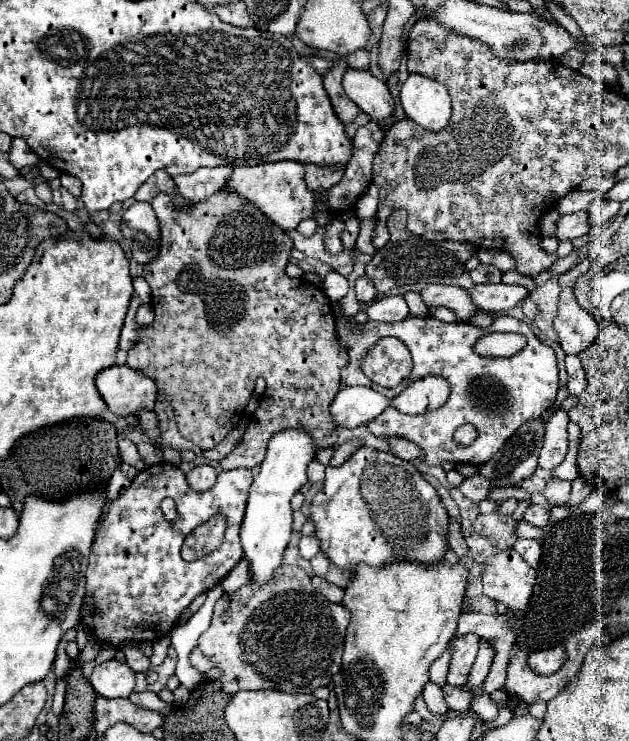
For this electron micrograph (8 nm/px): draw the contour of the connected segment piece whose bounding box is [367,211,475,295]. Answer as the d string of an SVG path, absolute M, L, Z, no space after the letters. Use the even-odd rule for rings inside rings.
M395 211L389 217L389 231L391 239L383 249L375 253L371 263L367 265L367 277L375 283L377 295L383 295L391 287L401 287L401 285L411 285L419 283L431 277L456 277L451 283L468 289L474 284L471 281L469 272L465 272L465 261L475 253L475 247L467 243L457 243L457 241L427 241L423 237L417 237L407 231L405 227L405 213ZM461 273L463 273L461 275ZM457 275L461 275L457 277Z

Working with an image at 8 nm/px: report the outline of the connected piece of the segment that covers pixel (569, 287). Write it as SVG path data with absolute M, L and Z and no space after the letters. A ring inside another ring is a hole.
M585 257L577 267L559 275L559 311L553 321L553 329L559 335L559 345L565 353L581 353L585 351L597 337L597 321L591 313L579 307L573 295L573 287L579 275L583 275L591 267L591 259Z

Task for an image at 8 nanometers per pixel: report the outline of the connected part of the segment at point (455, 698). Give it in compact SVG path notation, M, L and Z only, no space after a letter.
M445 685L443 687L443 699L447 703L449 711L467 711L469 709L469 689L455 689Z

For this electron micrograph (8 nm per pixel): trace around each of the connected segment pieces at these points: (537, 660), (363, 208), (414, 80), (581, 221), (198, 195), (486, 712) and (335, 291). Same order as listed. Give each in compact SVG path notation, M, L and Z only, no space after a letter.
M559 645L555 649L535 651L533 655L529 655L527 663L535 675L553 675L555 671L559 671L559 665L563 665L565 659L567 655L563 653L563 647Z
M371 185L361 201L357 201L357 217L359 219L373 219L379 203L379 191L375 191L375 185Z
M409 73L401 85L401 107L413 121L443 121L447 125L451 117L451 99L443 83L427 79L417 73Z
M577 211L569 215L561 215L557 221L557 239L575 239L589 233L591 225L587 221L587 211Z
M231 165L203 167L203 169L197 169L191 175L173 177L173 181L177 185L177 191L185 199L189 199L189 203L201 203L201 201L207 201L221 187L225 187L231 173L233 173Z
M479 693L479 695L475 697L471 709L473 709L473 711L475 711L475 713L485 721L485 723L497 719L497 705L489 699L487 693Z
M332 270L323 279L323 289L331 301L339 301L349 290L349 283L346 277Z

